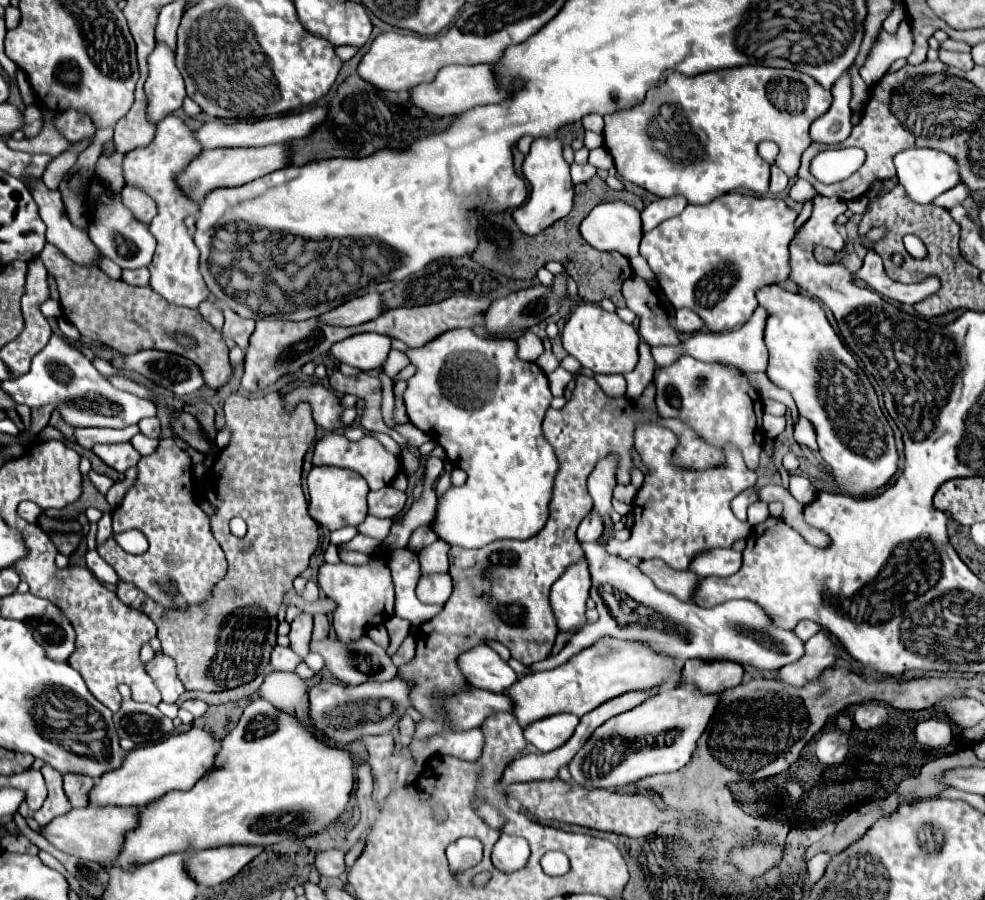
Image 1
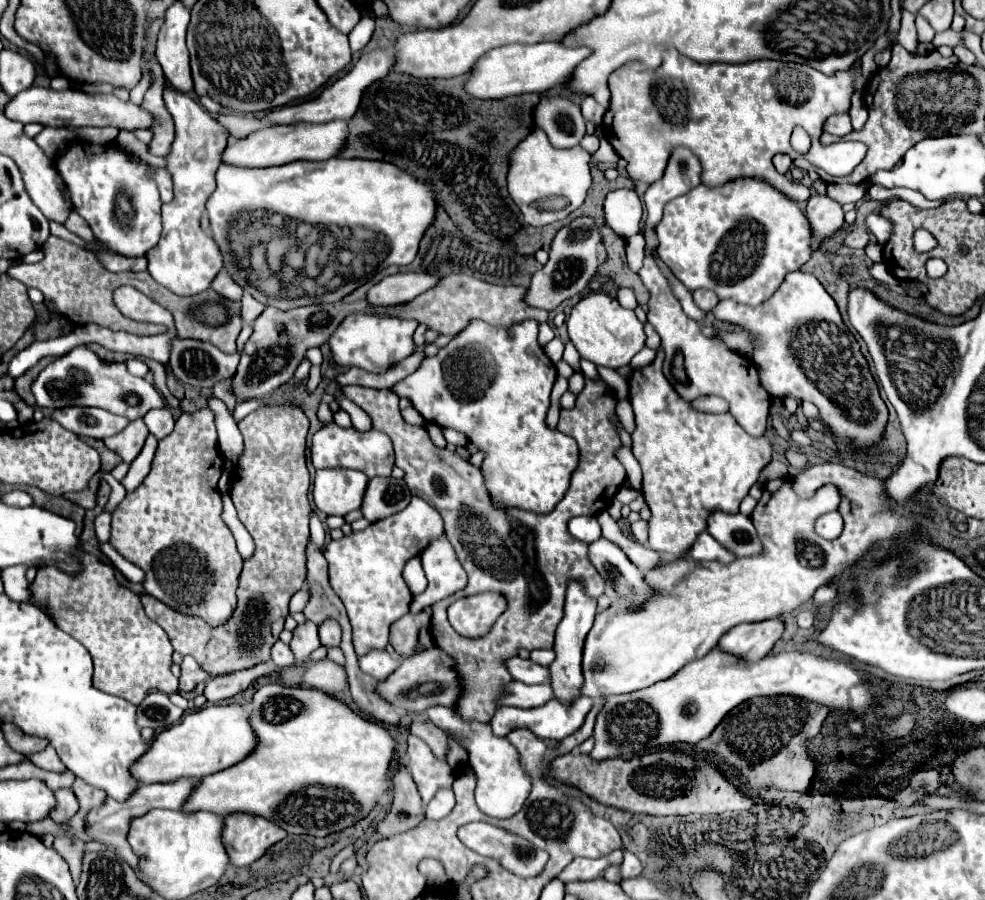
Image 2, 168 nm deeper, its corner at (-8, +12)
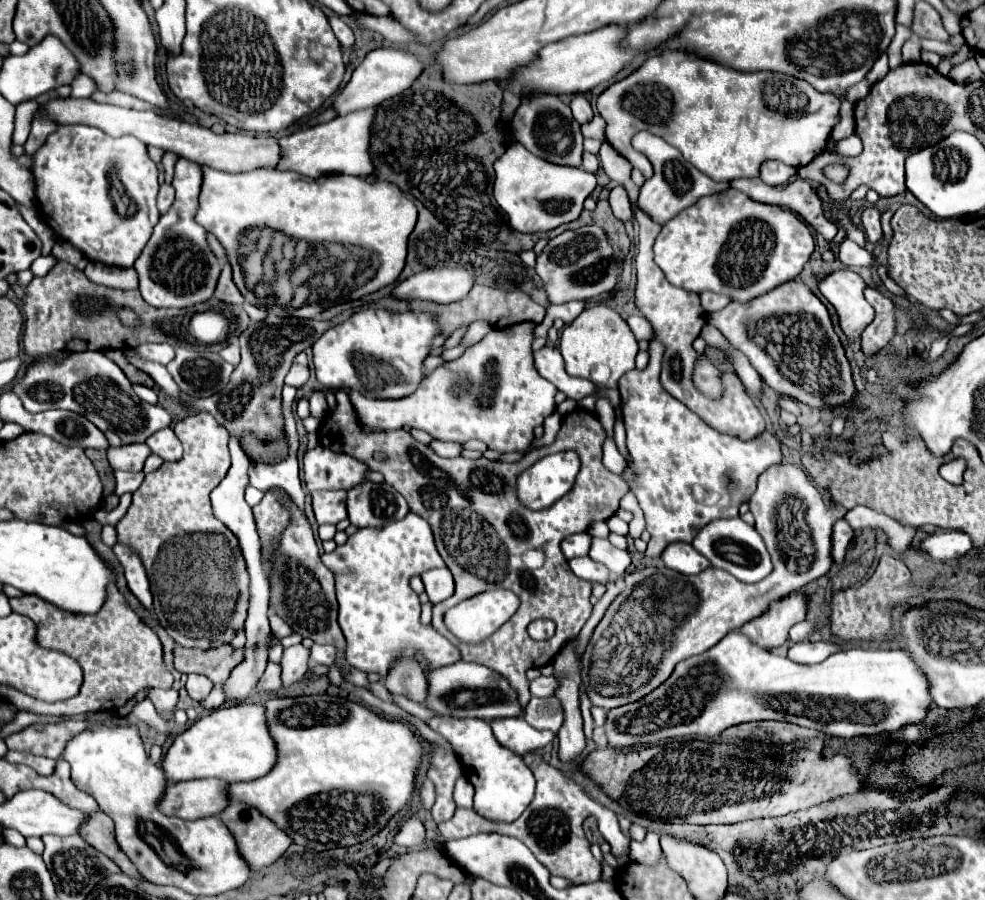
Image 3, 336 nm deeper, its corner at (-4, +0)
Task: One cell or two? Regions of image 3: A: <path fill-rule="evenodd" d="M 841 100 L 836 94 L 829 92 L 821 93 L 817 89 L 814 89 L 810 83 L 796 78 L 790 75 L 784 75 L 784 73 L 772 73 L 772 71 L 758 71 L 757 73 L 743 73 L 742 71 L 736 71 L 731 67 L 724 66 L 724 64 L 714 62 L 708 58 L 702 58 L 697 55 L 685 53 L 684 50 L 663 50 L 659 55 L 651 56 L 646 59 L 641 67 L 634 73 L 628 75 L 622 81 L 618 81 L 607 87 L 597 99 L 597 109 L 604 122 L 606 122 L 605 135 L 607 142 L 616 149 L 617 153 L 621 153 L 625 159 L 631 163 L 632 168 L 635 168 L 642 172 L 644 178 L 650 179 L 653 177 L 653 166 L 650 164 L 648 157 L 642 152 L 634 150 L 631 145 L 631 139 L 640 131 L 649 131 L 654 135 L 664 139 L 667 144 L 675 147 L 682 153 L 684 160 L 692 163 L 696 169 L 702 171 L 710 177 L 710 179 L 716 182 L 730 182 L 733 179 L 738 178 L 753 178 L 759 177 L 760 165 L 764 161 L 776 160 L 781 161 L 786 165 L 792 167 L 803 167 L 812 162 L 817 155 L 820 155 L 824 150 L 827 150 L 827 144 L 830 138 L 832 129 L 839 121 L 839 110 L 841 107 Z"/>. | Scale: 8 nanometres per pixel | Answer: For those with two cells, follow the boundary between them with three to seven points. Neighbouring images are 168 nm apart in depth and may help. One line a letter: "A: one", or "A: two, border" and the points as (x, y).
A: one

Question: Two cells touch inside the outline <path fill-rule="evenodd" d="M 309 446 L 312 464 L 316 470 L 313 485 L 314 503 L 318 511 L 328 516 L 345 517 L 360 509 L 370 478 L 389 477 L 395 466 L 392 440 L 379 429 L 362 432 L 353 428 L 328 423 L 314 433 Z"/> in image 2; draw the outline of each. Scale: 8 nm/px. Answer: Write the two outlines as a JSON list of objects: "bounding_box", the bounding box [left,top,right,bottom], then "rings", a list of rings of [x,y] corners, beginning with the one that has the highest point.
[{"bounding_box":[309,422,395,478],"rings":[[[335,422],[328,423],[314,433],[309,446],[312,464],[315,469],[345,468],[357,469],[369,478],[389,477],[395,466],[395,454],[392,440],[379,429],[362,432],[353,428],[340,427]]]},{"bounding_box":[313,469,369,517],"rings":[[[317,469],[313,483],[315,508],[328,516],[345,517],[360,509],[369,481],[357,469]]]}]

